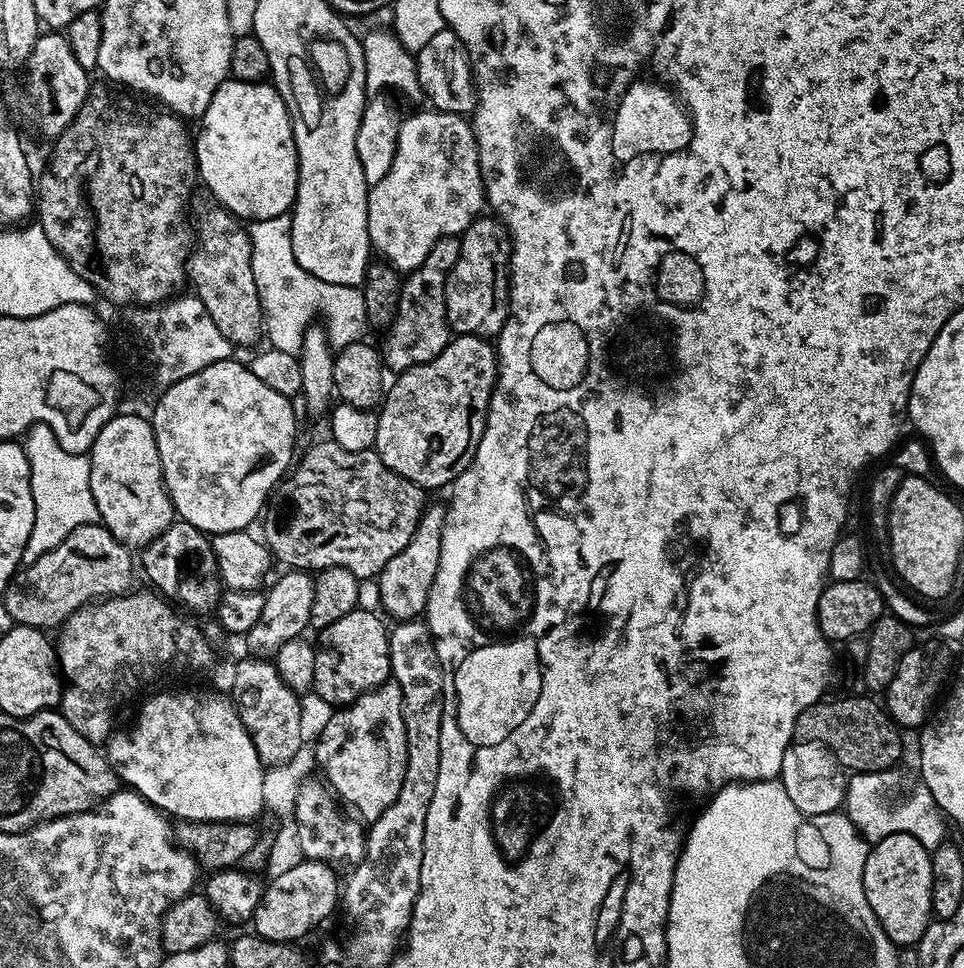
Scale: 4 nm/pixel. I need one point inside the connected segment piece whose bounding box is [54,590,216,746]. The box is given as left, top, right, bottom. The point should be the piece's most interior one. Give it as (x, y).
(106, 648)

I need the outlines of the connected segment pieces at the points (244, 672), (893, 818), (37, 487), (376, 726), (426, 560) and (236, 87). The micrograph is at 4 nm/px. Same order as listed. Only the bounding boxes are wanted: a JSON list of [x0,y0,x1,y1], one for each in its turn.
[[230,659,304,766],[847,772,946,850],[23,423,99,562],[316,678,408,822],[380,503,444,622],[195,78,300,222]]

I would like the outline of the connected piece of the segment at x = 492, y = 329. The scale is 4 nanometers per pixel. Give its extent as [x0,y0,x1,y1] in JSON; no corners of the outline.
[444,214,510,338]

